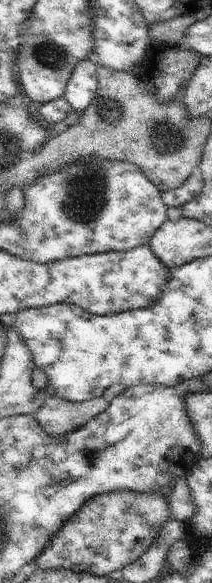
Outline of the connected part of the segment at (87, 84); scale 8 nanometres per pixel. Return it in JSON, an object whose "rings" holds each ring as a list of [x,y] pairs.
{"rings":[[[86,57],[73,68],[63,96],[71,104],[72,110],[86,111],[98,85],[97,64]]]}

